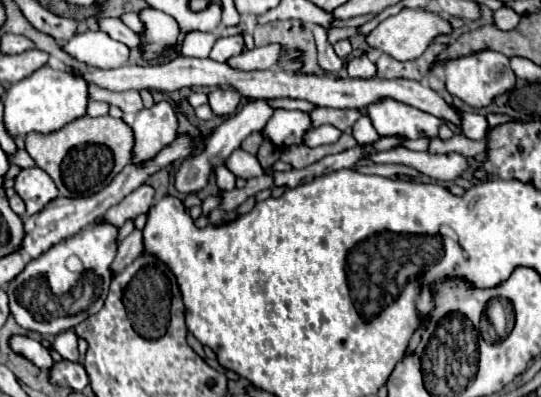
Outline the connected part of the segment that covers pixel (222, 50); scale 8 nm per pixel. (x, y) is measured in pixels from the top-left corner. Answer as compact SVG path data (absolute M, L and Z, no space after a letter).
M233 35L233 37L223 37L217 39L213 49L211 49L211 59L213 61L229 61L231 57L239 55L243 51L243 37L241 35Z

